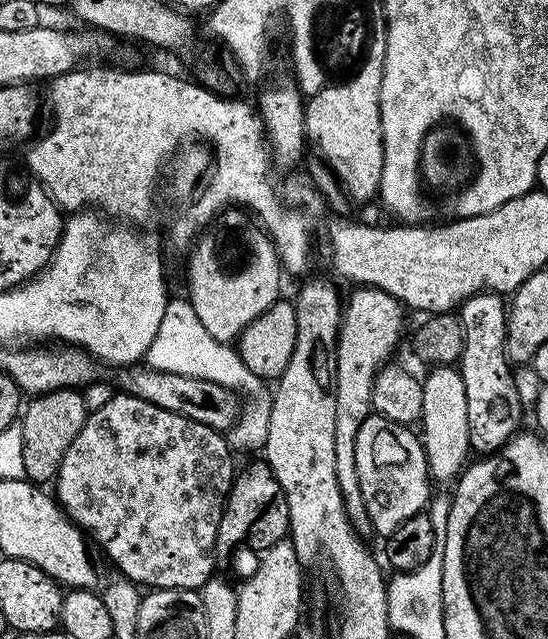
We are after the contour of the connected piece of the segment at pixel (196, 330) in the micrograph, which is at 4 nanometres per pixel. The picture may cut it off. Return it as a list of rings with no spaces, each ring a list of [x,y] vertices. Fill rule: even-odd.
[[[188,299],[170,300],[169,306],[165,308],[163,323],[159,327],[151,347],[145,352],[144,360],[150,369],[207,379],[211,383],[219,383],[223,387],[240,391],[242,394],[245,392],[249,398],[246,401],[244,398],[243,408],[239,413],[241,445],[245,449],[264,450],[269,416],[271,415],[271,393],[266,382],[251,371],[247,371],[243,359],[237,354],[236,348],[232,344],[219,339],[211,339],[207,327],[203,327],[203,323],[199,323],[199,315],[195,315],[193,305]]]

